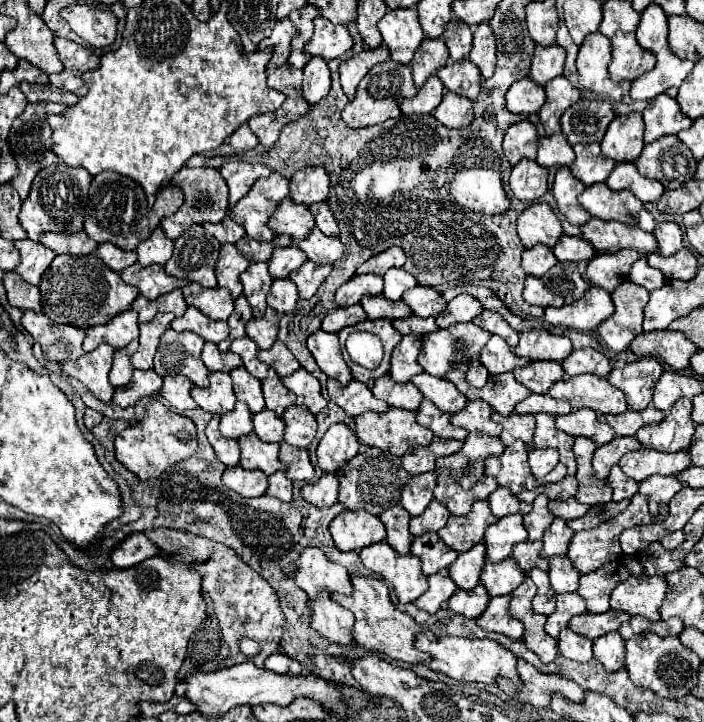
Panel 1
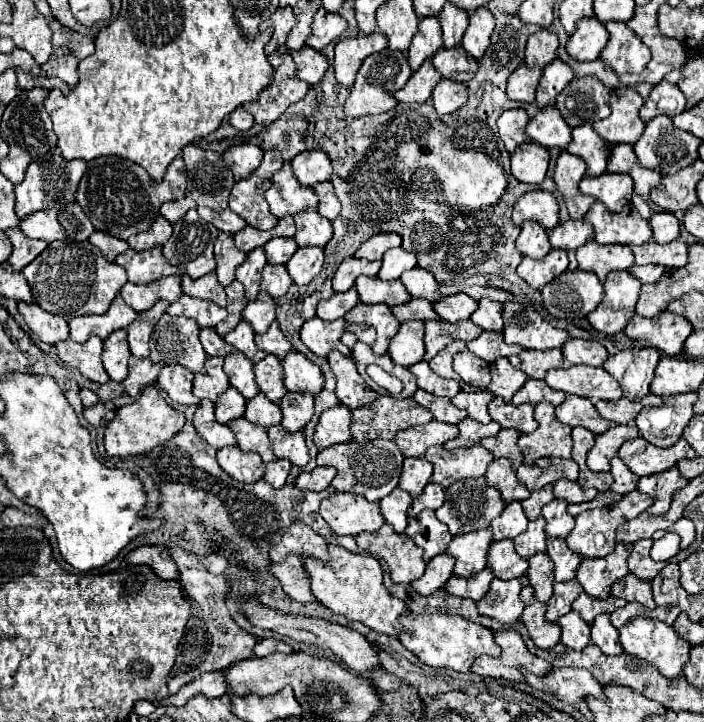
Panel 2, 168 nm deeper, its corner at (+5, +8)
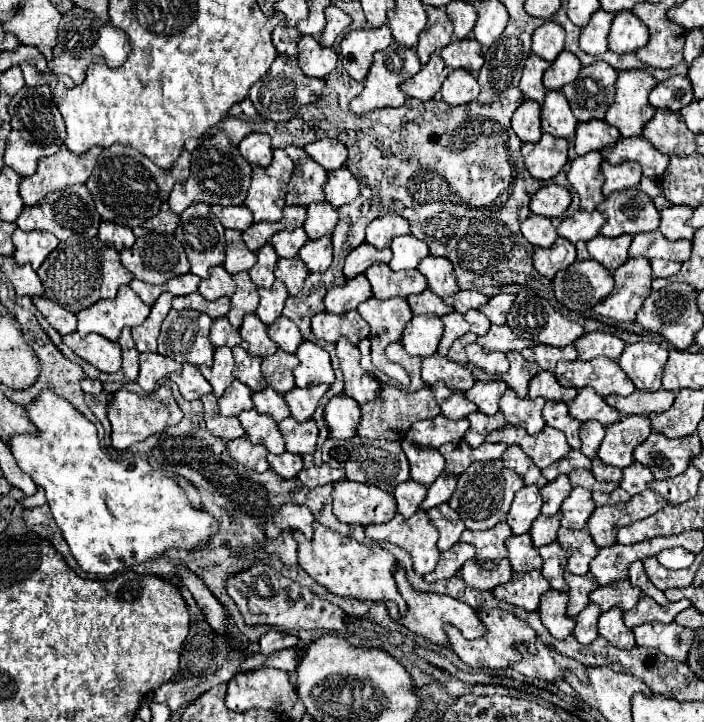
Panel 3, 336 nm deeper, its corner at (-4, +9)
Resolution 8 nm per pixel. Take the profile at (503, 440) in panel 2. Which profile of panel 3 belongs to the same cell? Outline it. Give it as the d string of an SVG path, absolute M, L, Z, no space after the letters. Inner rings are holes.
M506 425L500 431L492 431L486 437L486 441L488 443L506 443L508 447L518 445L528 457L532 457L532 461L540 469L548 467L550 463L560 461L570 451L570 445L566 443L564 433L560 433L560 430L548 425L544 427L544 431L540 431L536 435L530 435L522 427Z

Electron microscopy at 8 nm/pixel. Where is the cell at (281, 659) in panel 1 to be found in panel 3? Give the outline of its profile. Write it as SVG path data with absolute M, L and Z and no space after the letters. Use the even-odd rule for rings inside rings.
M268 631L260 637L258 645L260 645L260 653L264 657L280 651L280 649L290 649L290 647L296 647L300 643L298 637L294 635L286 635L286 633L280 633L280 631Z

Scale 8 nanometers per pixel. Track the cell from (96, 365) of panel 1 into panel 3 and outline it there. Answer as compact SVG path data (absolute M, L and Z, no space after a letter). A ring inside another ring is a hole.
M76 331L64 335L62 341L84 361L100 369L102 373L116 373L120 369L120 345L112 343L96 333L80 337Z

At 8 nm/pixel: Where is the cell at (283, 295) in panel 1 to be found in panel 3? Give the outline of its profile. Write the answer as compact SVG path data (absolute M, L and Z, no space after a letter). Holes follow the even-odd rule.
M294 257L294 259L278 259L274 275L278 281L286 285L290 295L296 295L302 289L302 283L308 277L308 271L304 269L304 263L298 257Z

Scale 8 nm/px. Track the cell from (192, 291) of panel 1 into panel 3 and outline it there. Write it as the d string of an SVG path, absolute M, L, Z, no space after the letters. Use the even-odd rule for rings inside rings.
M218 265L218 267L212 267L210 269L210 277L208 279L202 279L200 285L198 285L198 291L202 293L204 299L218 299L218 297L232 297L236 285L234 285L234 279L230 277L230 273Z

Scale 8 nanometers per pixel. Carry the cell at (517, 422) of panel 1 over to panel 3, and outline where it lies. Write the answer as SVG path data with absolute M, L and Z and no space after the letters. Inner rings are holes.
M506 389L506 393L500 399L500 411L504 413L506 421L514 427L524 427L528 433L540 433L540 429L546 427L544 419L542 419L542 407L544 407L544 399L520 399L516 397L516 393L512 393L512 389Z

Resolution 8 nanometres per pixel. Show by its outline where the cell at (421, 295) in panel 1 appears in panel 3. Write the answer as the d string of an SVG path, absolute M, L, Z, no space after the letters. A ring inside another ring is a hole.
M426 257L420 261L418 271L428 279L428 289L436 293L438 297L446 299L448 295L456 293L456 277L452 263L446 261L444 257Z

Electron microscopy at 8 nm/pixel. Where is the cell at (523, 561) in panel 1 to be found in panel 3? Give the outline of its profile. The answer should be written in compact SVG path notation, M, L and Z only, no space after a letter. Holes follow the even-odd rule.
M556 513L552 517L544 517L540 515L534 523L532 523L532 529L530 529L530 535L532 535L532 545L536 549L540 549L542 545L548 545L548 543L554 543L556 541L556 531L560 527L560 519L562 519L562 513Z

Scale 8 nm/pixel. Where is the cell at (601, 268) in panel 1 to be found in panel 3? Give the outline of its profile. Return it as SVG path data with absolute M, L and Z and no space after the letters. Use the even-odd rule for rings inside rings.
M596 235L592 241L588 241L588 253L600 265L608 267L610 271L616 271L620 265L624 265L628 261L630 241L632 241L630 235L620 235L614 239Z

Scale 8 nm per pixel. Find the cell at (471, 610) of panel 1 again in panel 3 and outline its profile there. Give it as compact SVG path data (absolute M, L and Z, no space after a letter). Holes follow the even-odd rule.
M470 559L462 567L464 583L476 589L484 589L484 591L492 591L496 585L506 583L510 577L512 577L512 567L508 559L486 561L486 563L478 563Z

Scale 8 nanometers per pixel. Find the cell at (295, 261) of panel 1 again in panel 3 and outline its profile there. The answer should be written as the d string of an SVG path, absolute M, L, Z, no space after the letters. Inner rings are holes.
M302 227L294 229L294 231L278 231L278 233L270 239L270 243L272 243L272 247L276 249L278 257L286 257L286 259L296 257L298 251L300 251L300 247L302 247L306 241L308 241L308 235L306 235L306 231L304 231Z

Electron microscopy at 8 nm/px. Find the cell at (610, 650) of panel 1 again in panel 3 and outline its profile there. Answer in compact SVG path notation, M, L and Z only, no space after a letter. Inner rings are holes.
M612 607L610 611L602 613L598 619L598 633L614 647L618 649L632 649L634 643L634 633L624 625L622 621L622 611L618 607Z

